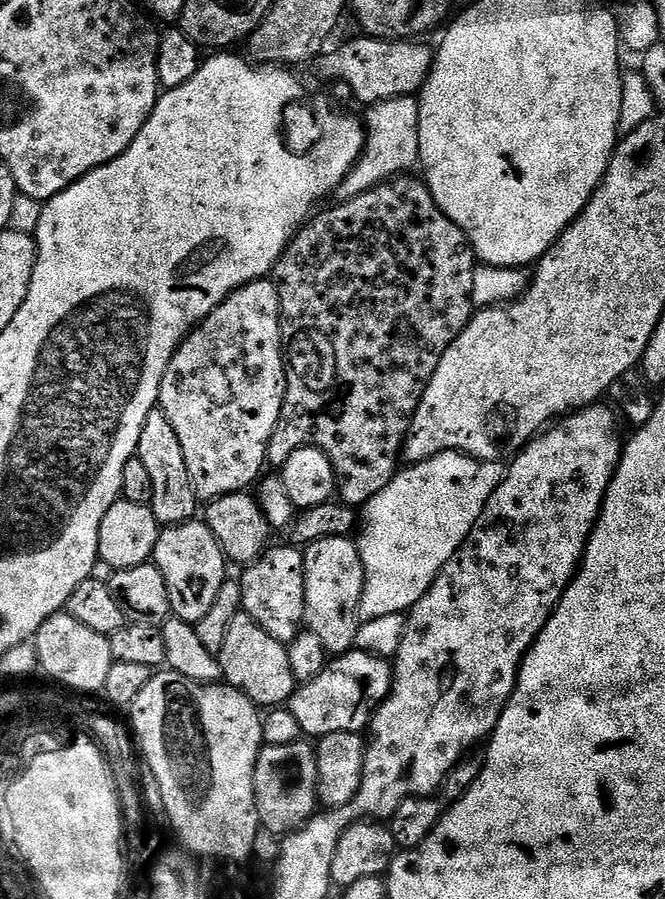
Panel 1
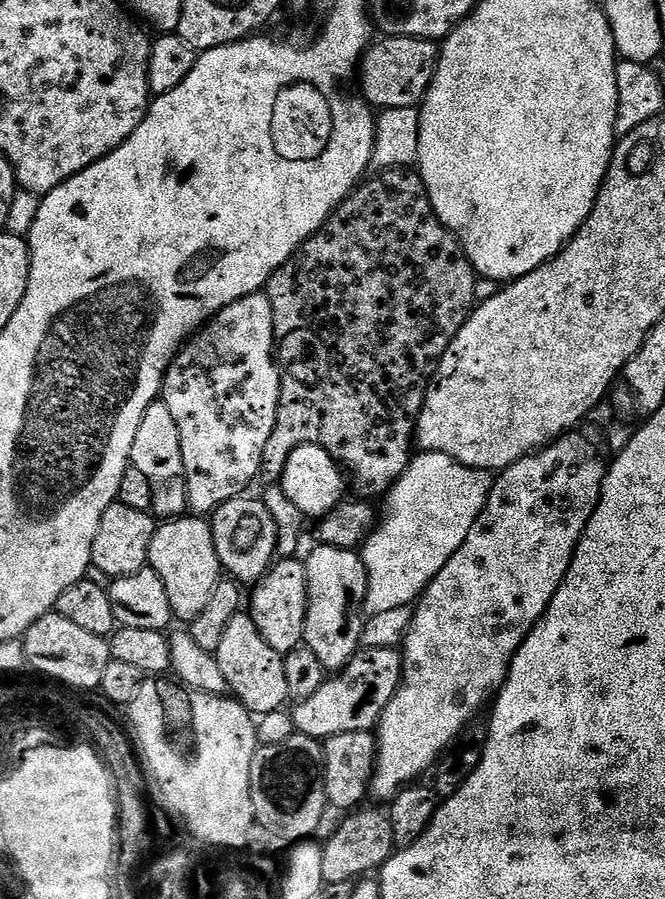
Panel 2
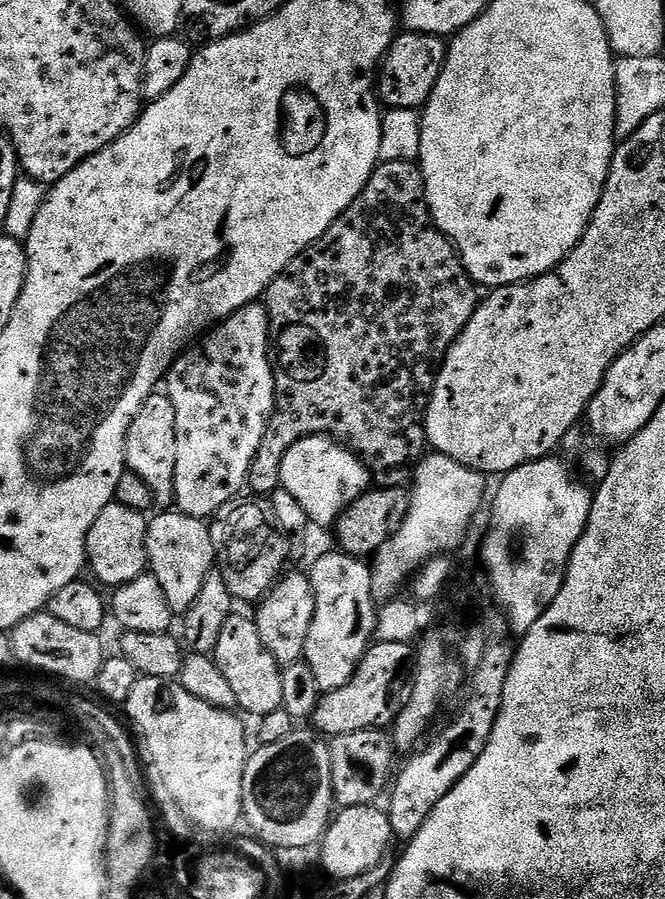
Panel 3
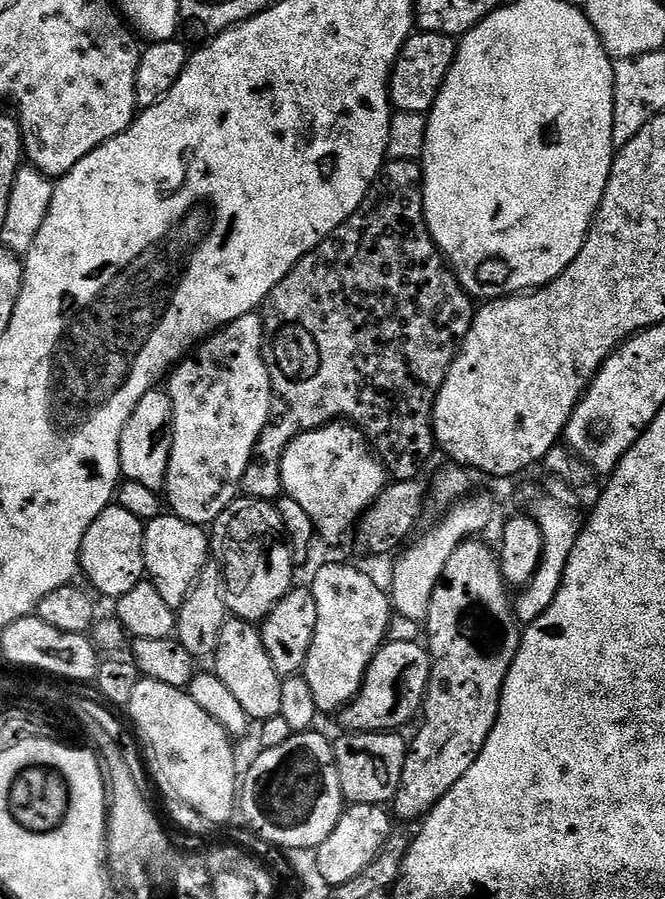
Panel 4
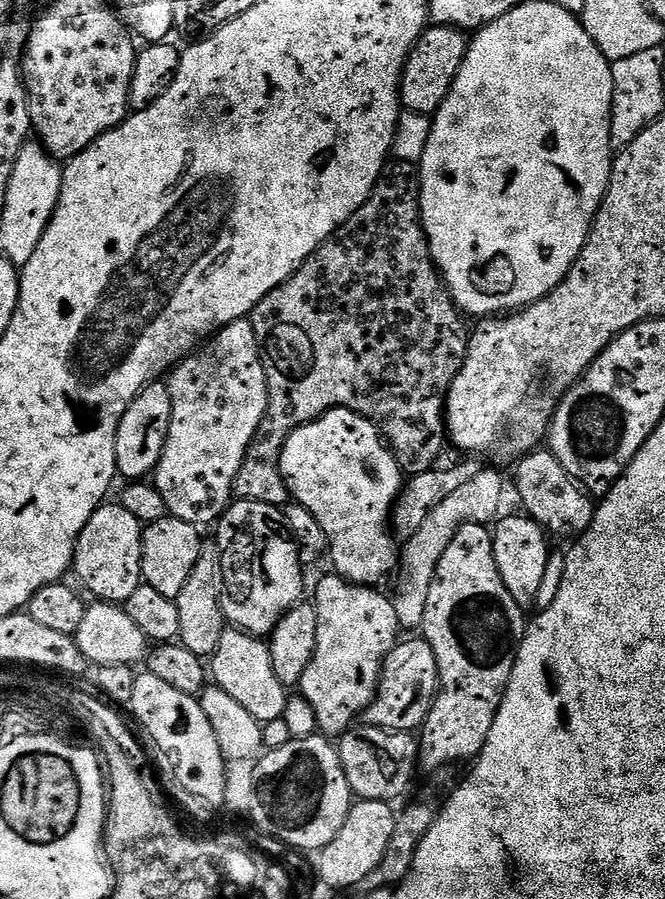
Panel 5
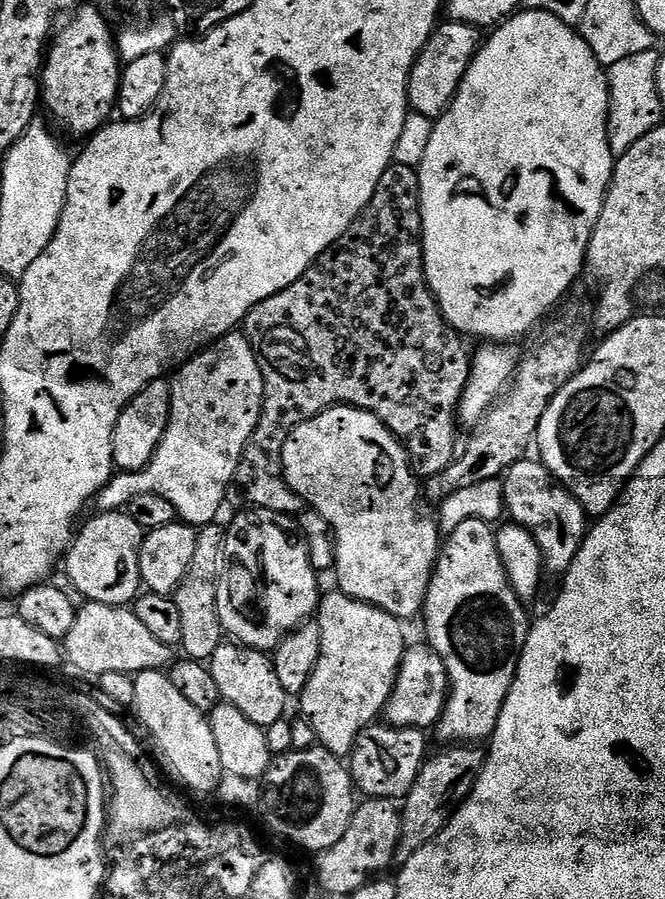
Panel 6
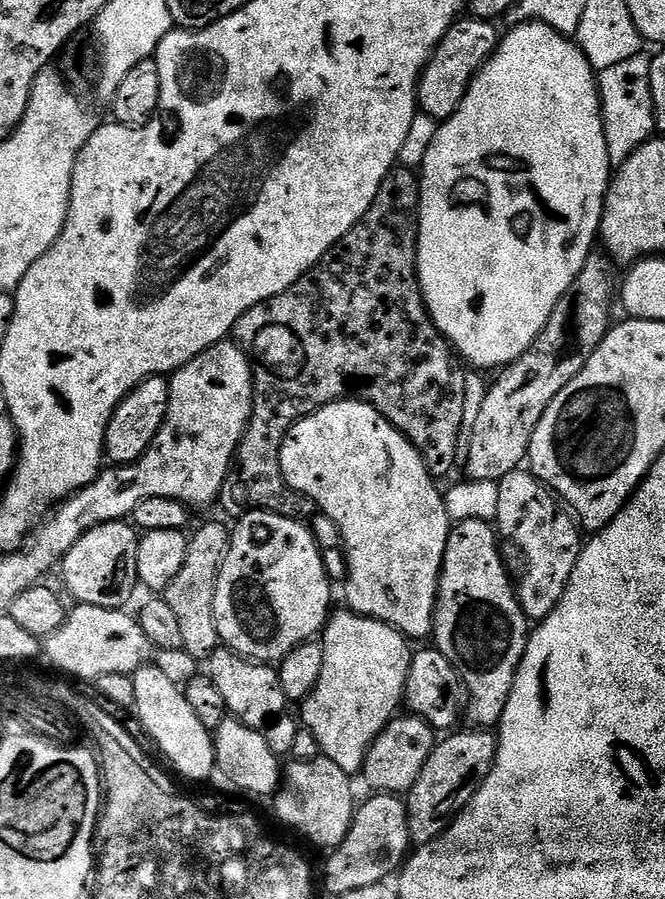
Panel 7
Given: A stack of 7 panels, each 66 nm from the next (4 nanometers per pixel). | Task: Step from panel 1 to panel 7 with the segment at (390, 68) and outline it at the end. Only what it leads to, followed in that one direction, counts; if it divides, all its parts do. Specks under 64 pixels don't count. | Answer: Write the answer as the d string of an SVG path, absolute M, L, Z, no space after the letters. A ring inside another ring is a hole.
M475 18L457 19L452 29L445 34L442 42L432 52L428 65L420 76L420 84L416 88L416 103L423 115L434 118L437 122L449 120L458 110L462 98L466 98L466 90L470 82L480 72L480 67L495 54L502 36L496 33L496 24L490 20Z

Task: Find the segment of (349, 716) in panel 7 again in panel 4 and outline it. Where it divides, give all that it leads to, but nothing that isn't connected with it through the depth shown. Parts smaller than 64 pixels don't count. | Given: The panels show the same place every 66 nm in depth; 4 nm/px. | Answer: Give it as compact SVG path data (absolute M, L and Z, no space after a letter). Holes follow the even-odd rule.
M324 564L310 581L318 606L318 626L302 675L310 682L317 713L339 713L360 693L374 654L386 643L394 609L389 593L384 592L360 568L348 564Z

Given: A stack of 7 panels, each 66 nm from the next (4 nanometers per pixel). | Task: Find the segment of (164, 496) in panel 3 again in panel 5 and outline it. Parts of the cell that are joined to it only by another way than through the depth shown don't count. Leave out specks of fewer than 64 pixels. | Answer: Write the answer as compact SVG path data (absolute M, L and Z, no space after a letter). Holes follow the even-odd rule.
M167 383L147 384L134 398L134 402L130 402L116 431L116 470L121 477L125 476L125 481L140 482L155 473L166 446L171 417L172 403Z

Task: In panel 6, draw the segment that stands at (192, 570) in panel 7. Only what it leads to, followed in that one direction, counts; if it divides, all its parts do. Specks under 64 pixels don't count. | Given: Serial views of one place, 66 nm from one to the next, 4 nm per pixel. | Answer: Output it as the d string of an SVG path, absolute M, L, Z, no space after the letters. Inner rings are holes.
M219 523L205 524L196 533L194 559L190 561L190 570L177 586L174 599L182 617L182 638L179 647L184 648L183 655L190 660L211 661L214 650L225 643L226 633L218 618L218 586L224 573L224 537L225 529Z

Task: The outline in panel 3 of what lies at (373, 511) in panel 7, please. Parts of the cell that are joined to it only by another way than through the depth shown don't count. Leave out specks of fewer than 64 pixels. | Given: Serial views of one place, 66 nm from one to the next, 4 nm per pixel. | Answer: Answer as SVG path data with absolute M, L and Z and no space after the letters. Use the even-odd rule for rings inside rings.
M307 436L282 458L280 484L290 490L295 500L306 510L309 521L320 528L331 529L340 515L350 507L363 492L369 491L370 470L351 448L331 436Z

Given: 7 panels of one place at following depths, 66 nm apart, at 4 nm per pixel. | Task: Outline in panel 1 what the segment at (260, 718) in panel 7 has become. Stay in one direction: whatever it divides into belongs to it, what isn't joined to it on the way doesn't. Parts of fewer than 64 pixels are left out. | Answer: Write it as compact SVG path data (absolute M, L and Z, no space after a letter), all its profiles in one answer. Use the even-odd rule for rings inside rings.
M240 611L230 622L230 630L226 630L226 642L222 642L222 650L218 653L220 670L223 679L228 687L236 688L246 698L250 698L252 703L264 710L271 710L277 706L287 705L288 700L298 687L298 681L294 678L294 672L290 670L290 654L288 645L278 642L278 638L270 638L254 618L250 618L246 613Z

